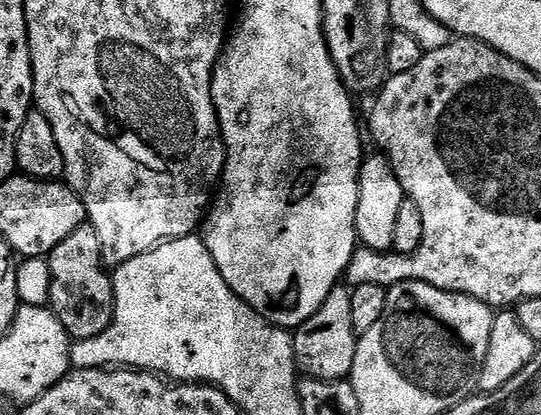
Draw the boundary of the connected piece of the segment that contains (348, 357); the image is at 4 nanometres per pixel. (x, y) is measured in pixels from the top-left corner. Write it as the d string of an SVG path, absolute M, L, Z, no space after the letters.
M338 285L322 301L320 308L301 327L295 328L292 344L296 366L305 376L314 379L347 380L352 374L358 333L352 324L352 293Z

